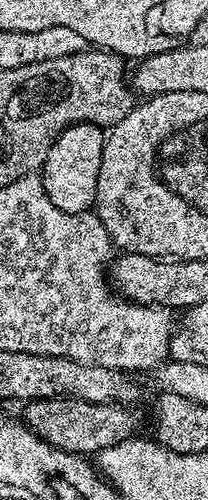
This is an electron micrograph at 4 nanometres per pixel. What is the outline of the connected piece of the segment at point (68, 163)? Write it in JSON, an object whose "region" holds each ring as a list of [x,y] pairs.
{"region":[[[74,124],[57,136],[40,172],[40,187],[55,208],[80,214],[91,205],[104,140],[103,129],[92,124]]]}

